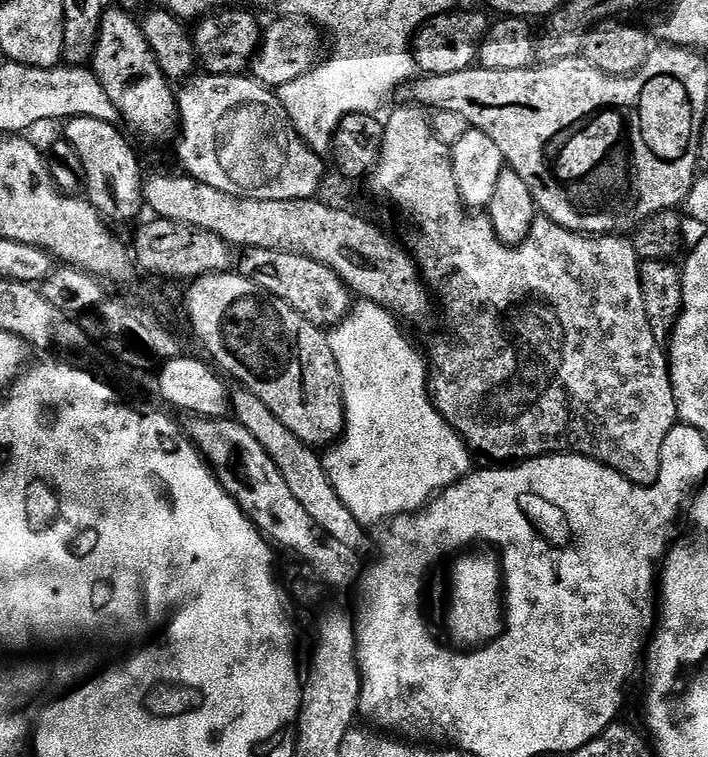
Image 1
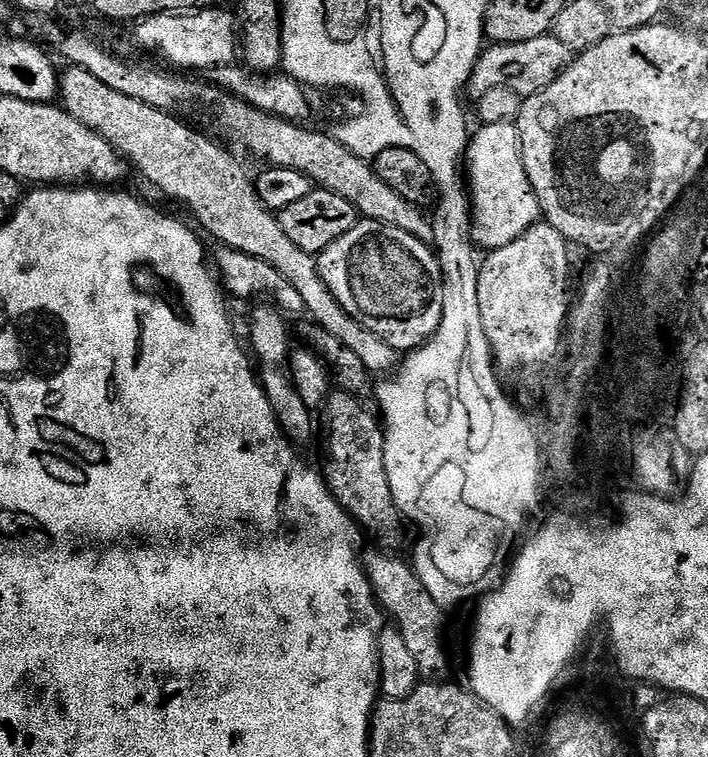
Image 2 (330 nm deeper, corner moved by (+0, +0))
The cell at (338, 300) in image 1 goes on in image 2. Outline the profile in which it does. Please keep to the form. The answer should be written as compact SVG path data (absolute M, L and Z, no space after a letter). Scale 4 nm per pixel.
M364 218L353 228L346 230L346 234L342 234L342 238L338 238L338 242L330 242L330 246L326 246L326 250L318 253L318 263L322 282L326 282L326 286L330 286L330 294L334 294L334 298L338 298L342 310L346 310L346 314L350 314L350 318L354 318L362 326L366 326L366 330L374 330L374 334L378 334L378 338L390 342L390 346L394 346L397 352L407 354L416 351L423 344L427 344L430 337L438 330L438 326L442 322L442 308L444 306L444 275L440 269L437 253L414 234L408 234L405 230L399 229L397 226L386 225L382 221Z

